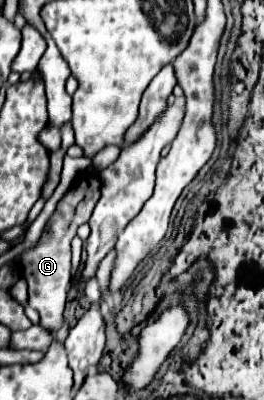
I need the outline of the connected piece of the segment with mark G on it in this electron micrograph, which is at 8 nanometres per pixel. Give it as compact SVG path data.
M83 173L75 179L69 193L63 195L63 199L57 203L55 213L51 215L51 231L43 231L41 241L35 249L25 251L21 257L19 273L29 283L29 305L39 311L41 325L45 329L59 329L63 323L63 309L67 301L67 291L71 285L71 239L77 235L79 225L87 223L91 217L91 211L95 203L99 201L99 179L97 175Z

